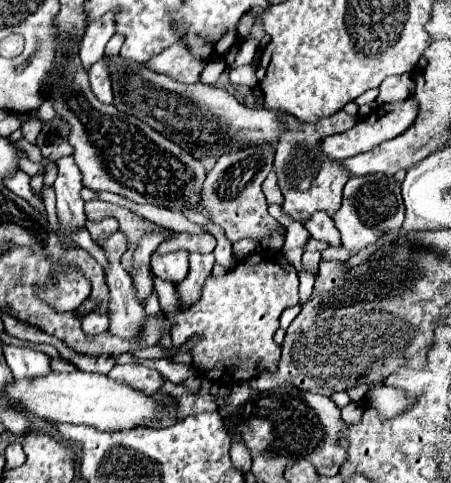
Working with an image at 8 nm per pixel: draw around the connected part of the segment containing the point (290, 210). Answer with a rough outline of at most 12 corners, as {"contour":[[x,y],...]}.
{"contour":[[284,110],[274,172],[282,210],[298,222],[340,208],[350,176],[320,152],[346,132],[344,110],[302,122]]}

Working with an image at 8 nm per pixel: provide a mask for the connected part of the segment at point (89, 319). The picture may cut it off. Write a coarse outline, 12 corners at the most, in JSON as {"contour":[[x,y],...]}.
{"contour":[[96,312],[84,316],[82,328],[88,334],[108,330],[108,316]]}

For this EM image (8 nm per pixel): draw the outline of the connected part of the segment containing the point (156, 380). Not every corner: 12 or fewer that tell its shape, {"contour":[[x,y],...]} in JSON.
{"contour":[[136,362],[116,364],[108,376],[154,394],[164,380]]}

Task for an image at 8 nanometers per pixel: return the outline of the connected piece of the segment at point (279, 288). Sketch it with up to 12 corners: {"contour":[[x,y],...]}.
{"contour":[[282,250],[208,276],[184,308],[154,278],[172,342],[220,384],[276,372],[278,318],[298,304]]}

